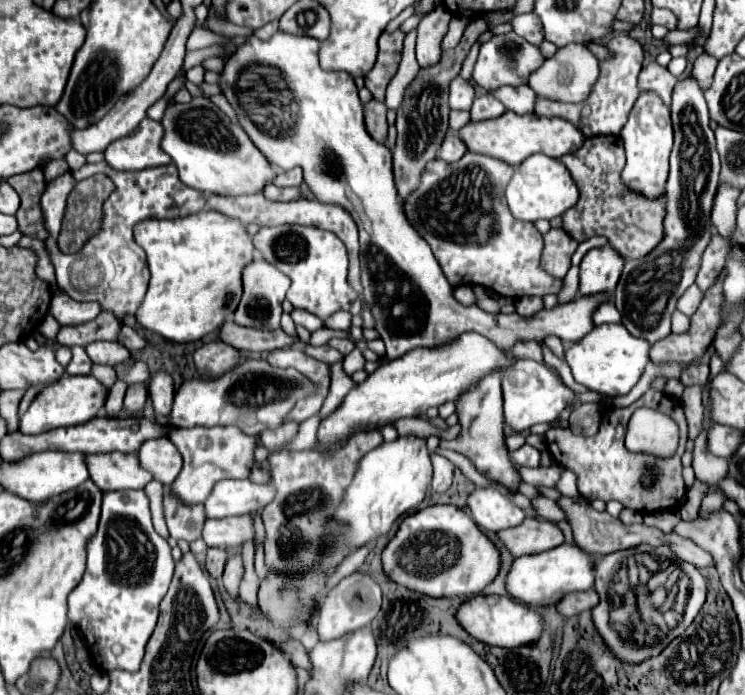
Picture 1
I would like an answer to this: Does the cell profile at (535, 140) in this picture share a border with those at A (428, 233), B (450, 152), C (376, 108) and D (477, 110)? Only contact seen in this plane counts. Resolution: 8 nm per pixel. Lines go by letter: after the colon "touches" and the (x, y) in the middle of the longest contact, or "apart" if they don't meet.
A: touches (491, 156)
B: touches (462, 141)
C: apart
D: touches (490, 117)

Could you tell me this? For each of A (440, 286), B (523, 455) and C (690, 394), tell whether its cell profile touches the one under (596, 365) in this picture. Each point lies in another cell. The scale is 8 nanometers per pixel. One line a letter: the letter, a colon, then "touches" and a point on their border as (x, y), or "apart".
A: touches (581, 338)
B: apart
C: apart

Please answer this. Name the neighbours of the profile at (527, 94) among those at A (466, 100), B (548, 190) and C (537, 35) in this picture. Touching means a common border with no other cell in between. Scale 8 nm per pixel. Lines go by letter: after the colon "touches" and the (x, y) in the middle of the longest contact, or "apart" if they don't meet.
A: apart
B: apart
C: apart

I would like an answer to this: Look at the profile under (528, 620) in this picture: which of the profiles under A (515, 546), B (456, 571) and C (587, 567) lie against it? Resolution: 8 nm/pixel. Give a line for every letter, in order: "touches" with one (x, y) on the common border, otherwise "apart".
A: apart
B: touches (472, 595)
C: touches (520, 602)

